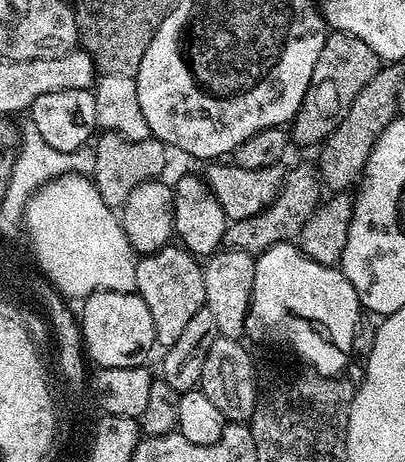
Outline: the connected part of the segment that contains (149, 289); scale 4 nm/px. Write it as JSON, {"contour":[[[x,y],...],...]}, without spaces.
{"contour":[[[170,243],[154,253],[144,254],[135,271],[136,293],[147,303],[155,322],[157,345],[168,347],[183,335],[195,311],[205,308],[205,271],[202,262],[184,247]]]}

